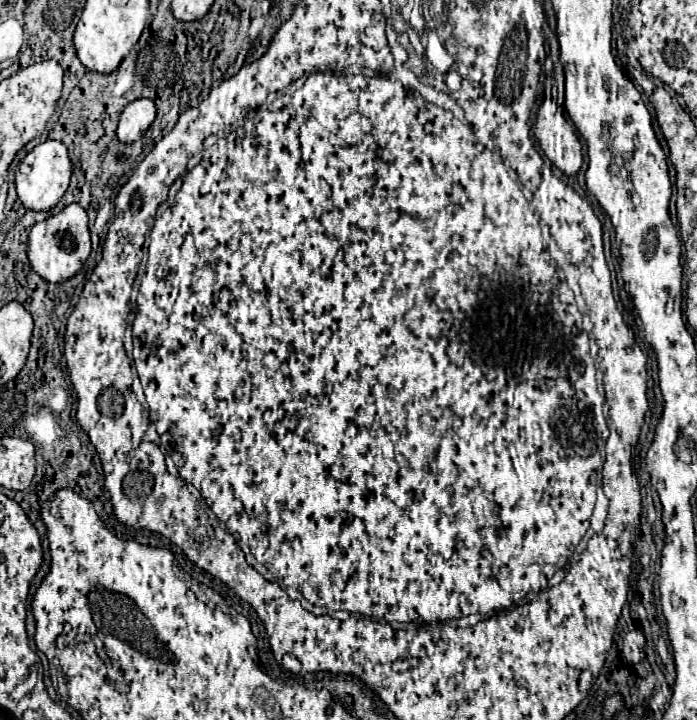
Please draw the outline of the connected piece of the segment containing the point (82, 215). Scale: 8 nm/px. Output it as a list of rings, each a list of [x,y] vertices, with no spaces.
[[[79,204],[65,206],[59,214],[47,216],[43,222],[37,222],[27,240],[27,254],[31,268],[47,282],[65,282],[73,278],[85,264],[91,254],[91,240],[89,240],[89,226],[87,226],[87,212]]]

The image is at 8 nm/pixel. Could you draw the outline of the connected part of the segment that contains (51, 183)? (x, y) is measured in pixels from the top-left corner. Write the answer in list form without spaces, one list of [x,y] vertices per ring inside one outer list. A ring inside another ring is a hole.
[[[45,140],[37,144],[19,164],[15,172],[15,184],[17,184],[17,196],[23,202],[27,210],[51,210],[65,190],[69,188],[71,178],[71,160],[67,146],[61,140]]]

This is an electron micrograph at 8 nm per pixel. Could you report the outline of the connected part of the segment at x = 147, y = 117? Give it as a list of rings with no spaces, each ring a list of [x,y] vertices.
[[[139,98],[133,100],[125,106],[125,110],[121,112],[121,120],[119,120],[119,128],[117,128],[117,138],[121,142],[135,142],[139,140],[147,128],[153,124],[157,114],[155,102],[149,98]]]

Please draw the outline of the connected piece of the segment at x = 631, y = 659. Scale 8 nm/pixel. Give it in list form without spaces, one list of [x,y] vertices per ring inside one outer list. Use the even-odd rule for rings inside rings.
[[[629,632],[623,638],[623,656],[629,666],[635,666],[645,658],[645,636],[641,632]]]

